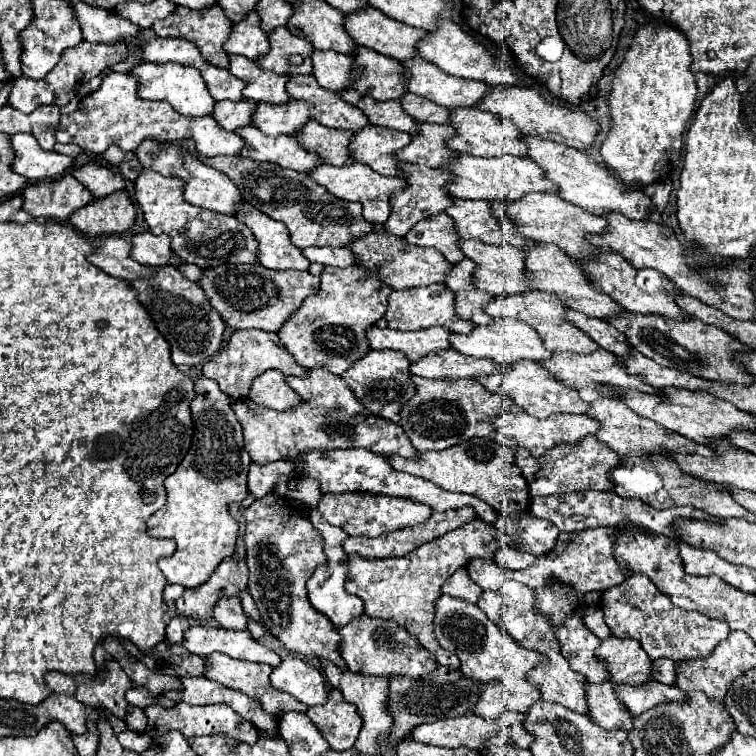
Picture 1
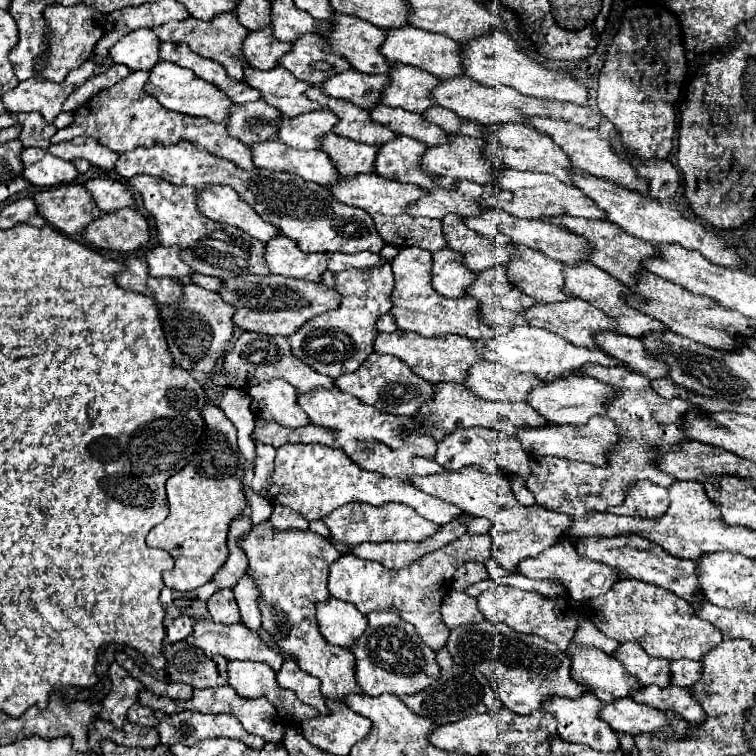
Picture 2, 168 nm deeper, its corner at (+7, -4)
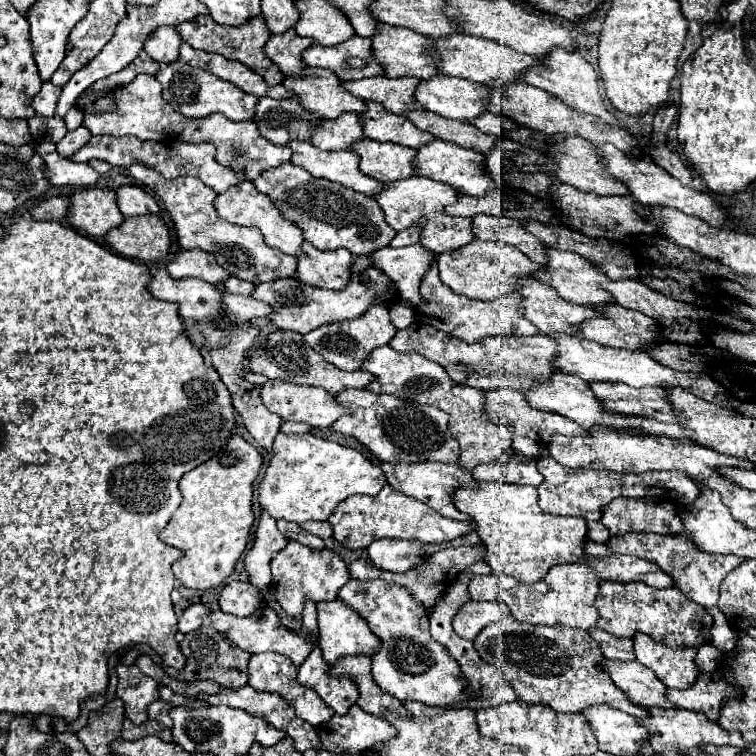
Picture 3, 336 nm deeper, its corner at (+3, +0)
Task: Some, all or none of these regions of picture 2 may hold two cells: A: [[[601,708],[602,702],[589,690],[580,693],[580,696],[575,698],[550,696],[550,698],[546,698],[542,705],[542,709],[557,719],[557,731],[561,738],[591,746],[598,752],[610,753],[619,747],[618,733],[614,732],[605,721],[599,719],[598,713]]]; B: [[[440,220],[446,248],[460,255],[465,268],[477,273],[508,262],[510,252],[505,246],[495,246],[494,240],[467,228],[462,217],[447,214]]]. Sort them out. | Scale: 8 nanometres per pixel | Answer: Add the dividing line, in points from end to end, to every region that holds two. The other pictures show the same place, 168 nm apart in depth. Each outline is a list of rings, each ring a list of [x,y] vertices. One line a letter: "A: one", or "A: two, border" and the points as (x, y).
A: one
B: one

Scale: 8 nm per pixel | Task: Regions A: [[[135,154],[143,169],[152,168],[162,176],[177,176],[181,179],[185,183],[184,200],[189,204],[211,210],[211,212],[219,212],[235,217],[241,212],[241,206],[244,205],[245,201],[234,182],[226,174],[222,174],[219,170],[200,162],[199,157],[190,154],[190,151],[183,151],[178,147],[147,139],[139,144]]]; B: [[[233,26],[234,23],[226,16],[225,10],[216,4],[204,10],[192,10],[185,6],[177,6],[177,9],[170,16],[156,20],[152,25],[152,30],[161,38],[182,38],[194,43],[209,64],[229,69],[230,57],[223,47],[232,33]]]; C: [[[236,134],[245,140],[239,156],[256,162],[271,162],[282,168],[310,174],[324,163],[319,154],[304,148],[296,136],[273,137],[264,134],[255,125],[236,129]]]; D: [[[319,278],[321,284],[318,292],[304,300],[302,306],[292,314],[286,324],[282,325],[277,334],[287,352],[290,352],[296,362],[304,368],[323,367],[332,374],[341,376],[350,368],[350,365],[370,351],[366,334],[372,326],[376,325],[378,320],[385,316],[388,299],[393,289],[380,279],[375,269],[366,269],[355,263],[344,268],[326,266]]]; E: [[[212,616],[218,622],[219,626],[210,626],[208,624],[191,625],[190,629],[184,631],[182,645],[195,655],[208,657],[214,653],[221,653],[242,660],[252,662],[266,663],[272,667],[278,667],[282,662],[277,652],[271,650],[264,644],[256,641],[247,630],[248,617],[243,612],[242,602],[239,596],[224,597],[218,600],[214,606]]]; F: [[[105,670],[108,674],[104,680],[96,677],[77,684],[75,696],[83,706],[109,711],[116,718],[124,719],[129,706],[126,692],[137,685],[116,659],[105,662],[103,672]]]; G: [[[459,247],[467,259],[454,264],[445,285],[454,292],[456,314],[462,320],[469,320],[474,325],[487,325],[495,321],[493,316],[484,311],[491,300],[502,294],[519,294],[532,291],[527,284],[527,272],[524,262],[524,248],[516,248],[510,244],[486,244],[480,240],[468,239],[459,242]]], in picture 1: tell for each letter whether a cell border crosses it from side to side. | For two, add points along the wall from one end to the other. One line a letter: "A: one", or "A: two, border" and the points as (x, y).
A: one
B: one
C: one
D: one
E: two, border (218, 626), (229, 629), (246, 629)
F: one
G: two, border (467, 259), (471, 259), (476, 265), (472, 282), (478, 288), (488, 291), (494, 297)

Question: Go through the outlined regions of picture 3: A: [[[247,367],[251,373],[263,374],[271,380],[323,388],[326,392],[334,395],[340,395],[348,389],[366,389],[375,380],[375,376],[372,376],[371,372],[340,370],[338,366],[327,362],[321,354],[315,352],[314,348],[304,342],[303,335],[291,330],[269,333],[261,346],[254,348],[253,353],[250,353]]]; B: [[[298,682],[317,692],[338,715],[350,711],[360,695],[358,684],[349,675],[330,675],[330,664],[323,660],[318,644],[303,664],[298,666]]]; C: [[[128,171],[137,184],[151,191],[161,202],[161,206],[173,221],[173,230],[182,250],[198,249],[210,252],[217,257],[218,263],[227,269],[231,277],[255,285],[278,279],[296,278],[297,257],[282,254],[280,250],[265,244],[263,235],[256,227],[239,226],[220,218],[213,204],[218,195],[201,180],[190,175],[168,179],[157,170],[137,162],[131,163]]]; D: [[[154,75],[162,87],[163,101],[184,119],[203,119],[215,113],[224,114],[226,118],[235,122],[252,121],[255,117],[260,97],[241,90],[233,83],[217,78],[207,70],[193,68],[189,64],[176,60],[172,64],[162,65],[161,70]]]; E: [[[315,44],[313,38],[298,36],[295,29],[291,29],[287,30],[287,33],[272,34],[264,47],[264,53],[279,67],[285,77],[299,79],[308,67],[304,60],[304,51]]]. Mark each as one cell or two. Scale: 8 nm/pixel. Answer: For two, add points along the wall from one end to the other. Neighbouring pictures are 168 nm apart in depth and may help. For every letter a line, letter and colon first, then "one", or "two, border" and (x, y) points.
A: one
B: one
C: one
D: one
E: one

